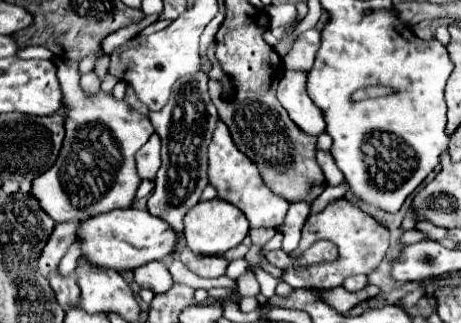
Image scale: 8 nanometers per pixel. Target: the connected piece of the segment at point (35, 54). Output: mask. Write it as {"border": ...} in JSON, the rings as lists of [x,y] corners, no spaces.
{"border":[[[37,46],[37,48],[23,48],[23,50],[19,50],[17,56],[19,58],[47,58],[47,60],[51,60],[53,52],[43,46]]]}

